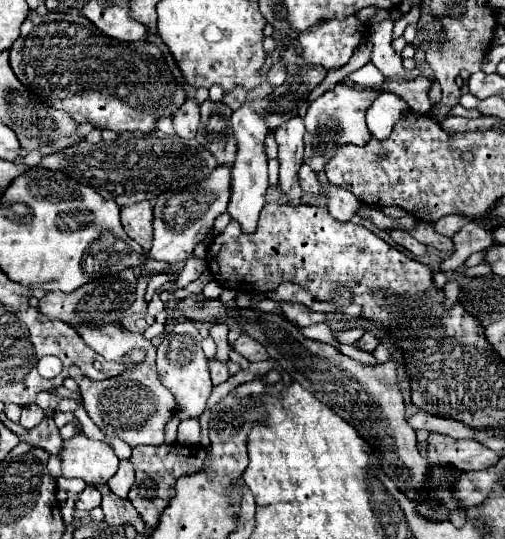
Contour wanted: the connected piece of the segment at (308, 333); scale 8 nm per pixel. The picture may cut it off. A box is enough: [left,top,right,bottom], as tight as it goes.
[299,323,331,343]

